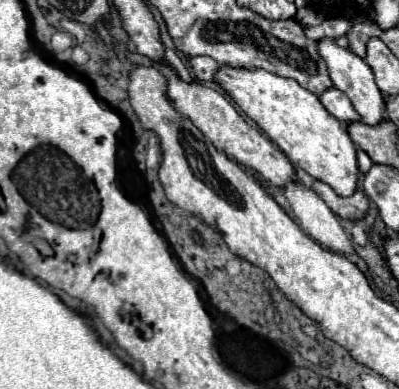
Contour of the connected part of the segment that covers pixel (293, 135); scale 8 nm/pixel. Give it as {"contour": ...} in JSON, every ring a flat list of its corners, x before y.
{"contour":[[225,66,217,72,215,80,241,106,241,110,287,154,295,168,301,168,315,180,329,184,339,196,355,194,359,178,355,156,357,148,347,128,325,110,315,94,291,78,281,78,265,70,237,70]]}

